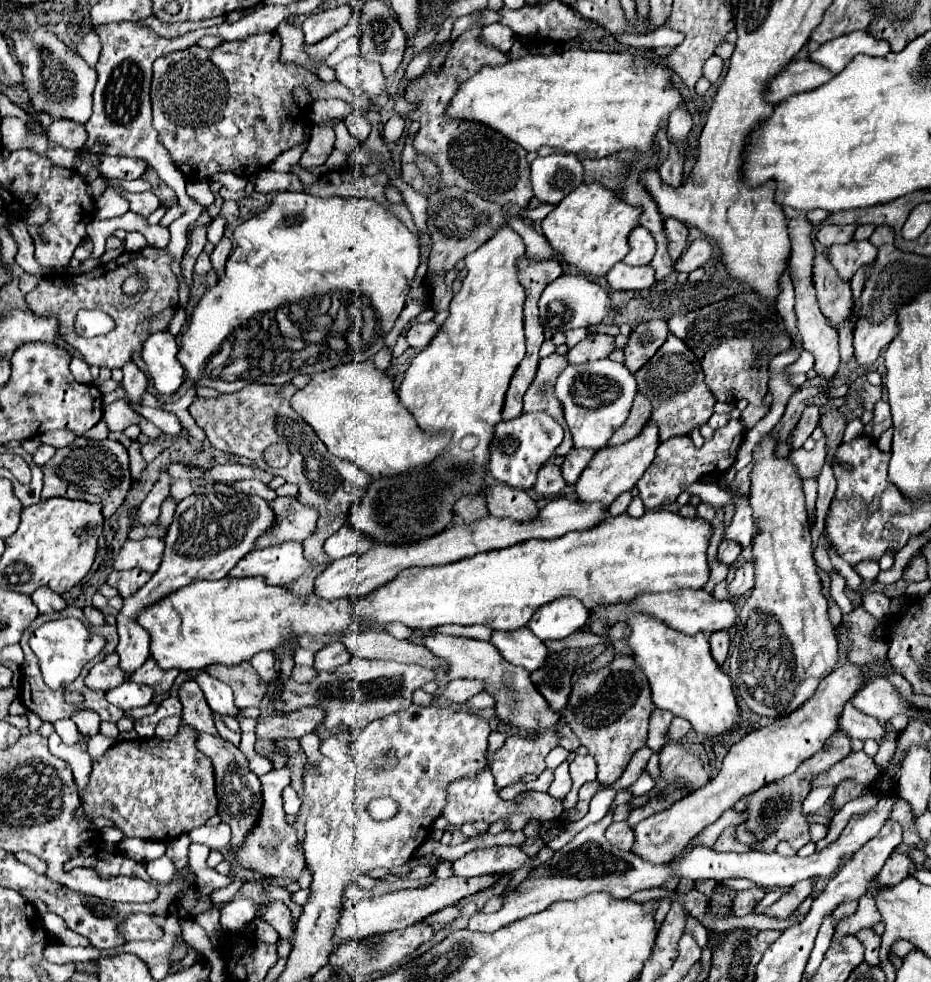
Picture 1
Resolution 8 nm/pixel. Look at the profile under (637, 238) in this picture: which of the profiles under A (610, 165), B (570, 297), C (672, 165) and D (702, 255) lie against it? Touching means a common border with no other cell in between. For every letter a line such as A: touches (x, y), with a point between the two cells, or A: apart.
A: touches (653, 237)
B: apart
C: apart
D: apart

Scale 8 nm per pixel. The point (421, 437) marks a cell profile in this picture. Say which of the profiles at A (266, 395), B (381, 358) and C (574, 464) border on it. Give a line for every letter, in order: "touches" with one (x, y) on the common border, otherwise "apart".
A: touches (323, 441)
B: touches (376, 367)
C: apart

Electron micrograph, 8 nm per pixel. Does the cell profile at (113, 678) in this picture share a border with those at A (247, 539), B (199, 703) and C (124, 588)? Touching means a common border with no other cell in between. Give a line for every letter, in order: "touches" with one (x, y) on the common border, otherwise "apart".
A: touches (119, 663)
B: apart
C: apart

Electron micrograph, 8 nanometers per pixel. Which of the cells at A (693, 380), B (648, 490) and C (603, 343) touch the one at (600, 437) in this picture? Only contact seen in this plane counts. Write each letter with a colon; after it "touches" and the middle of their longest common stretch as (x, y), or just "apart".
A: touches (636, 382)
B: apart
C: touches (588, 361)

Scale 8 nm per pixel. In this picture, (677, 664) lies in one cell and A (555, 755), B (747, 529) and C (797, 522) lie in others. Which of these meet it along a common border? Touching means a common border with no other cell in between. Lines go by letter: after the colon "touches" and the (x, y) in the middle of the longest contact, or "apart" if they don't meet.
A: apart
B: apart
C: touches (732, 684)

